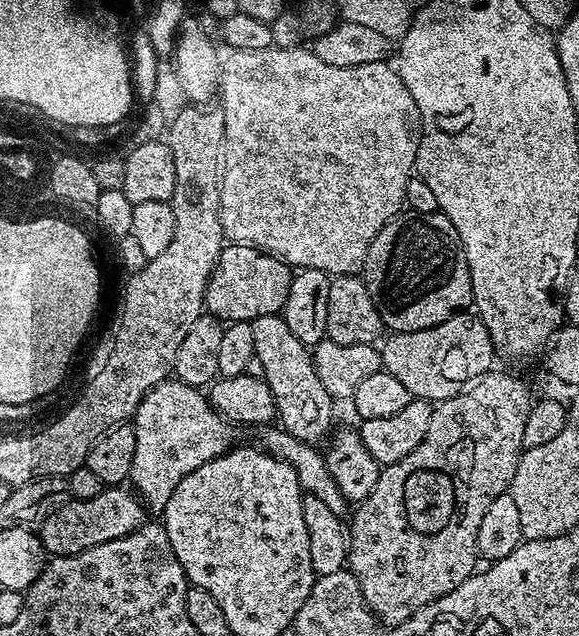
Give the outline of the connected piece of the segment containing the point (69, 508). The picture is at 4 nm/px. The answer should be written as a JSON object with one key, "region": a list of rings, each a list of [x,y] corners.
{"region":[[[110,486],[103,488],[99,496],[91,496],[91,500],[73,498],[52,510],[41,521],[39,537],[46,555],[62,558],[87,552],[87,548],[95,548],[95,544],[107,544],[107,540],[119,540],[123,536],[134,534],[146,521],[147,511],[132,489]]]}

